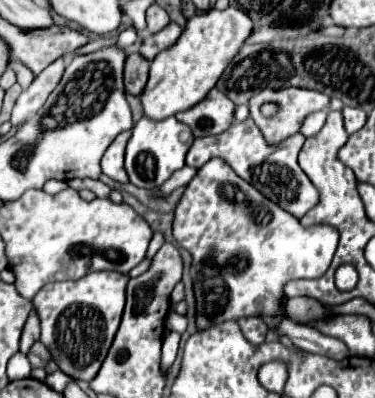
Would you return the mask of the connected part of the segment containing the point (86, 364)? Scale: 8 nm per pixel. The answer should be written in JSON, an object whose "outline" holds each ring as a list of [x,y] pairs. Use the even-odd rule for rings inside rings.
{"outline":[[[94,271],[74,281],[48,283],[32,299],[42,321],[40,341],[46,345],[58,367],[72,379],[90,381],[98,373],[122,319],[128,281],[130,277],[124,273]]]}

